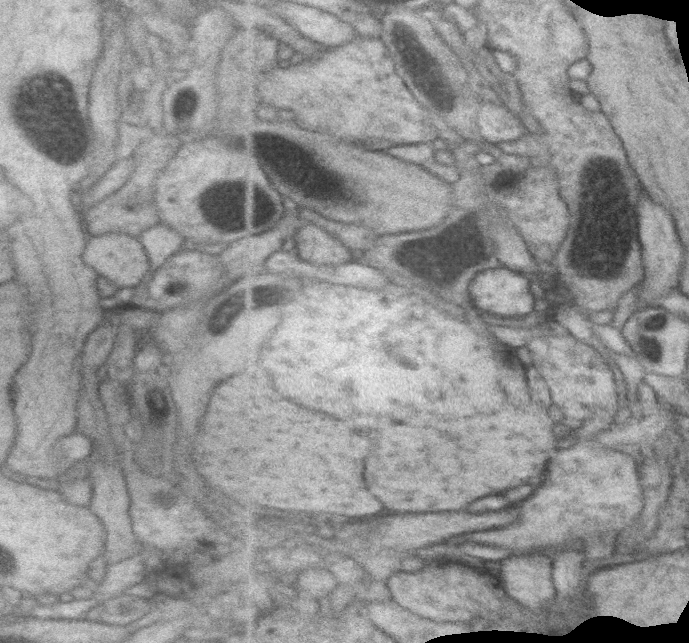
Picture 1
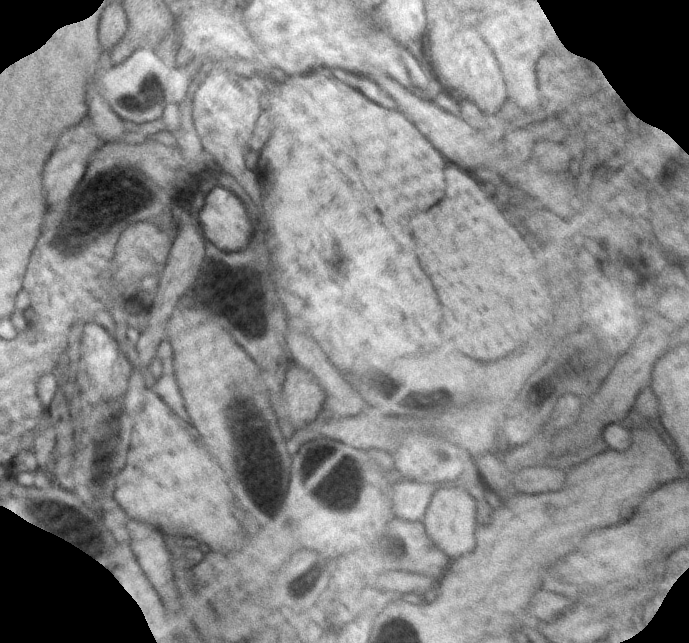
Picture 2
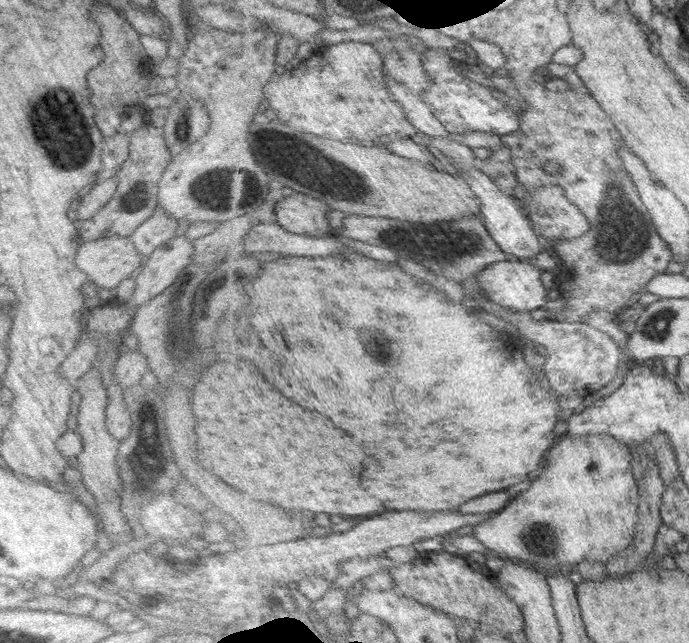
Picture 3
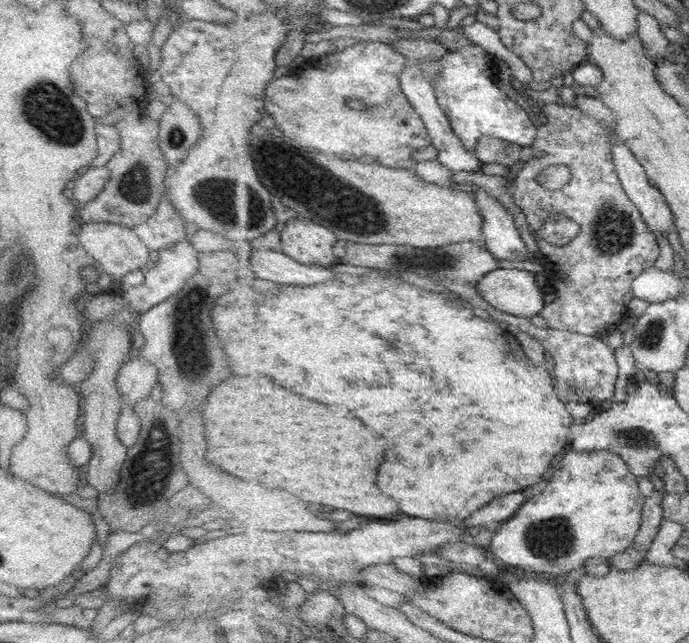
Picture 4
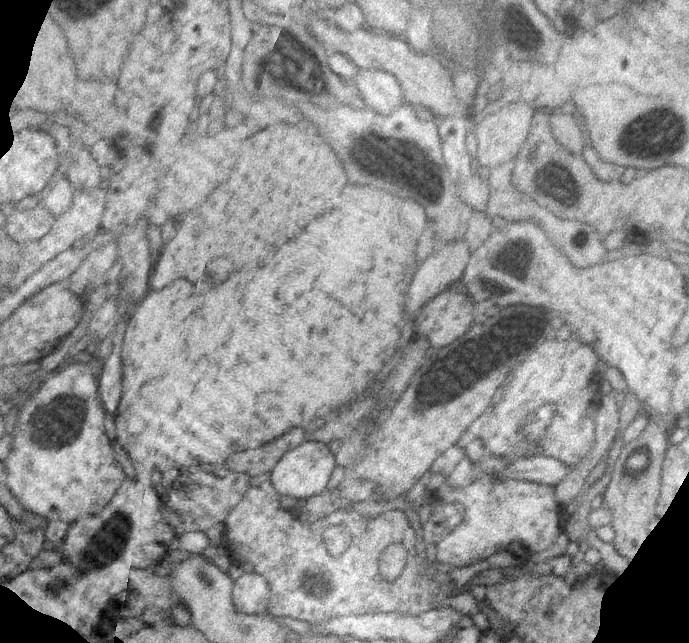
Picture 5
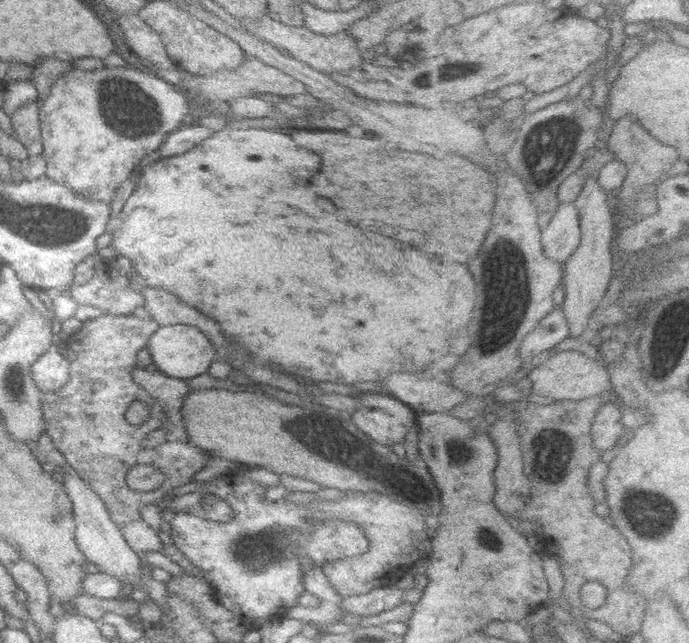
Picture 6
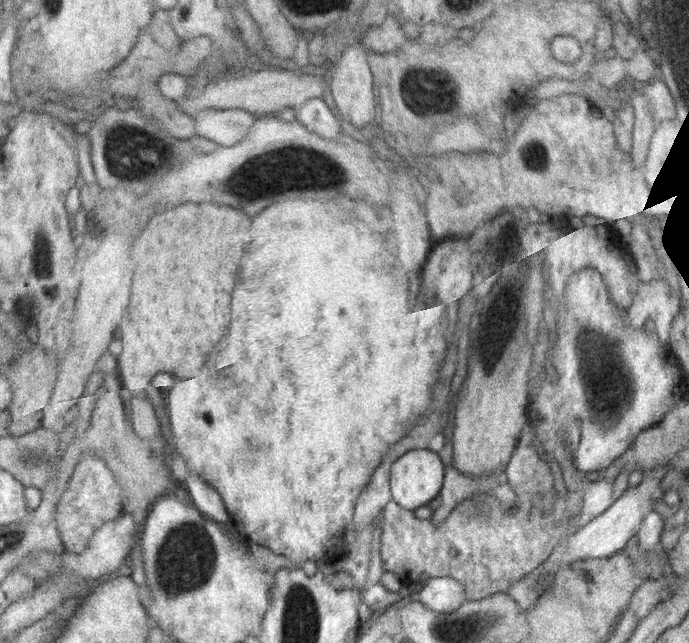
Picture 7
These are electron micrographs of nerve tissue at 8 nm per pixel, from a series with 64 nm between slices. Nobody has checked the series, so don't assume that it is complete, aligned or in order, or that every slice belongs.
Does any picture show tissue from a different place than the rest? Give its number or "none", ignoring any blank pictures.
none

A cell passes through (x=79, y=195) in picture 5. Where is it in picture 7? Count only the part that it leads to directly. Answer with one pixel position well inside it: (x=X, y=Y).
(x=31, y=382)

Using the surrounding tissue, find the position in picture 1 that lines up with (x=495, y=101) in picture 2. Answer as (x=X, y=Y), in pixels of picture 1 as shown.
(x=397, y=587)

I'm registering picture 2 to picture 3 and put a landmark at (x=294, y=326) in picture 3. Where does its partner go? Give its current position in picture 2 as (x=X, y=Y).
(x=387, y=323)

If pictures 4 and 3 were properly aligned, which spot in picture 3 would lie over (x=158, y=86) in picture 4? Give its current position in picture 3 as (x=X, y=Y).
(x=168, y=93)

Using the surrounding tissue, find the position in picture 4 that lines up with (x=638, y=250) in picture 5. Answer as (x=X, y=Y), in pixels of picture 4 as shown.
(x=158, y=84)

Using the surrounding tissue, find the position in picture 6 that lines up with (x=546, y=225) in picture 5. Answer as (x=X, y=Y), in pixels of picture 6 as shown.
(x=509, y=461)

